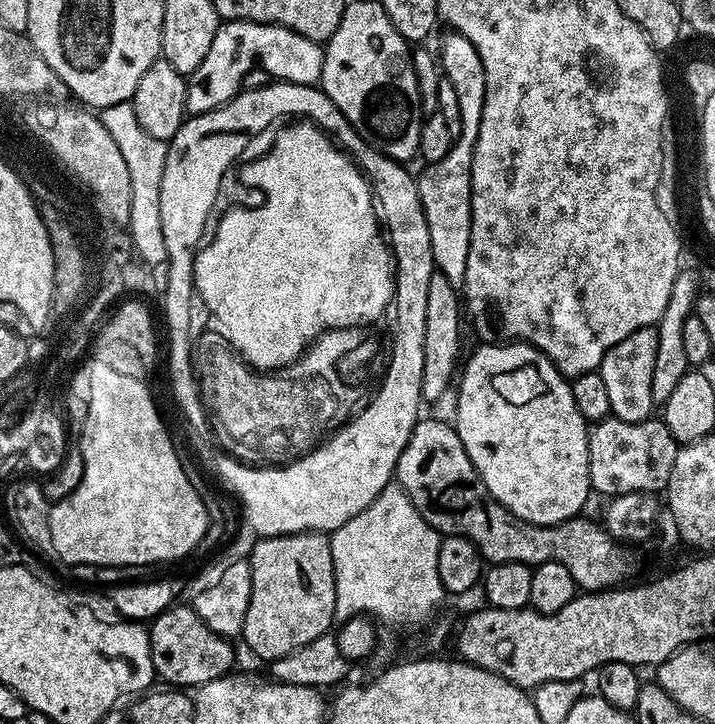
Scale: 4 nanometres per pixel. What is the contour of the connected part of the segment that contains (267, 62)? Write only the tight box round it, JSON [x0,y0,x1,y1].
[186,20,324,116]

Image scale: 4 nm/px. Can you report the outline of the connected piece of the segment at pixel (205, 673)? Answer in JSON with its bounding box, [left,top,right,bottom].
[148,606,236,688]

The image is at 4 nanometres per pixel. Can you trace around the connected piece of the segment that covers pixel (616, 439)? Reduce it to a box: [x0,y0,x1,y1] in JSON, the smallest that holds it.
[588,418,679,498]

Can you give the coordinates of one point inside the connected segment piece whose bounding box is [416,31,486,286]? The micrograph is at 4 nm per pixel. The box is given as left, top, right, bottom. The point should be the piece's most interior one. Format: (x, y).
(445, 187)

